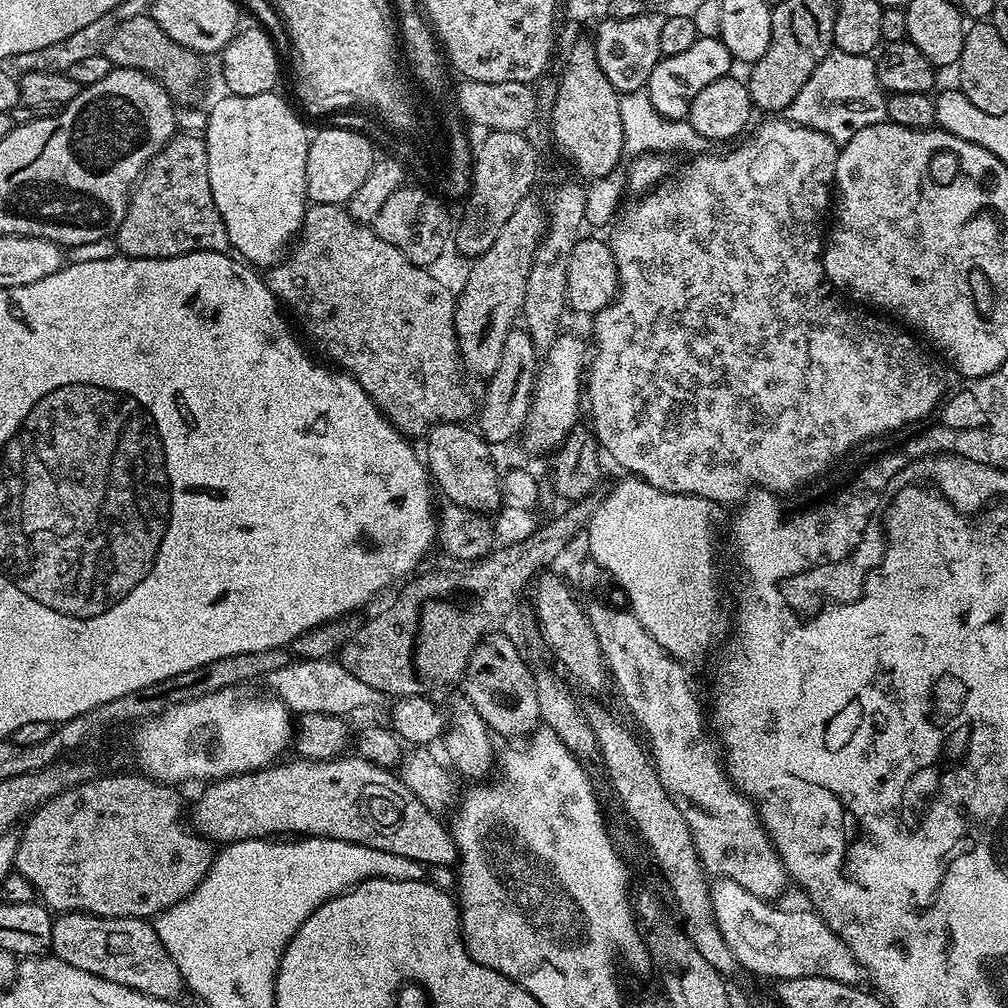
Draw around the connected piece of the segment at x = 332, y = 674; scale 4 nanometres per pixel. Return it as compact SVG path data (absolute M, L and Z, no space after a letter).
M293 659L282 670L274 670L266 677L267 687L272 695L284 701L289 712L300 716L326 714L327 716L347 717L347 712L359 708L372 708L382 700L382 695L373 686L368 686L359 678L354 678L335 659L297 660Z

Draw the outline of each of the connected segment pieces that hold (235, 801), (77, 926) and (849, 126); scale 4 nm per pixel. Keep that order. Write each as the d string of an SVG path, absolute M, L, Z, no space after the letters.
M341 754L334 760L306 760L303 758L295 758L289 764L285 762L276 762L267 768L260 768L257 772L241 772L238 776L225 776L222 780L213 780L207 785L208 789L190 804L190 824L195 831L199 832L205 840L215 842L220 846L229 844L237 844L243 840L263 840L265 838L284 838L289 834L295 834L300 838L309 836L325 836L326 838L334 838L335 840L345 840L346 842L354 842L362 846L370 846L374 850L386 850L390 854L402 854L402 858L410 858L414 862L431 866L431 864L452 864L455 865L458 860L456 843L452 837L449 825L444 824L439 815L431 812L423 802L408 789L404 781L400 779L395 771L379 768L376 764L365 760L359 754Z
M65 912L53 919L51 951L62 962L70 962L70 966L78 966L78 970L86 970L86 974L94 974L98 978L118 982L122 986L133 988L159 1000L176 1000L179 992L183 993L186 988L174 958L170 958L166 946L162 946L158 938L155 927L147 919L106 918L91 916L89 912Z
M839 50L829 52L786 110L787 119L793 124L824 132L838 146L854 138L858 130L881 123L887 115L888 102L878 82L875 59Z

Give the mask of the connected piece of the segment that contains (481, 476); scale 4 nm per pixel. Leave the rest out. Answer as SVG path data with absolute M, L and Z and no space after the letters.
M441 422L425 437L424 458L429 477L435 487L448 498L451 505L460 506L486 516L492 513L503 500L500 496L500 469L498 470L492 452L493 447L475 429L468 429L460 422Z

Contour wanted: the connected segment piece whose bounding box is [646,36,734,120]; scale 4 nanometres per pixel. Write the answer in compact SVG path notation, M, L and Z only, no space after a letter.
M701 36L696 39L694 46L689 46L683 54L661 58L650 74L646 91L658 114L670 120L683 120L698 92L710 86L710 82L729 75L733 71L732 67L734 61L724 43L718 38Z

